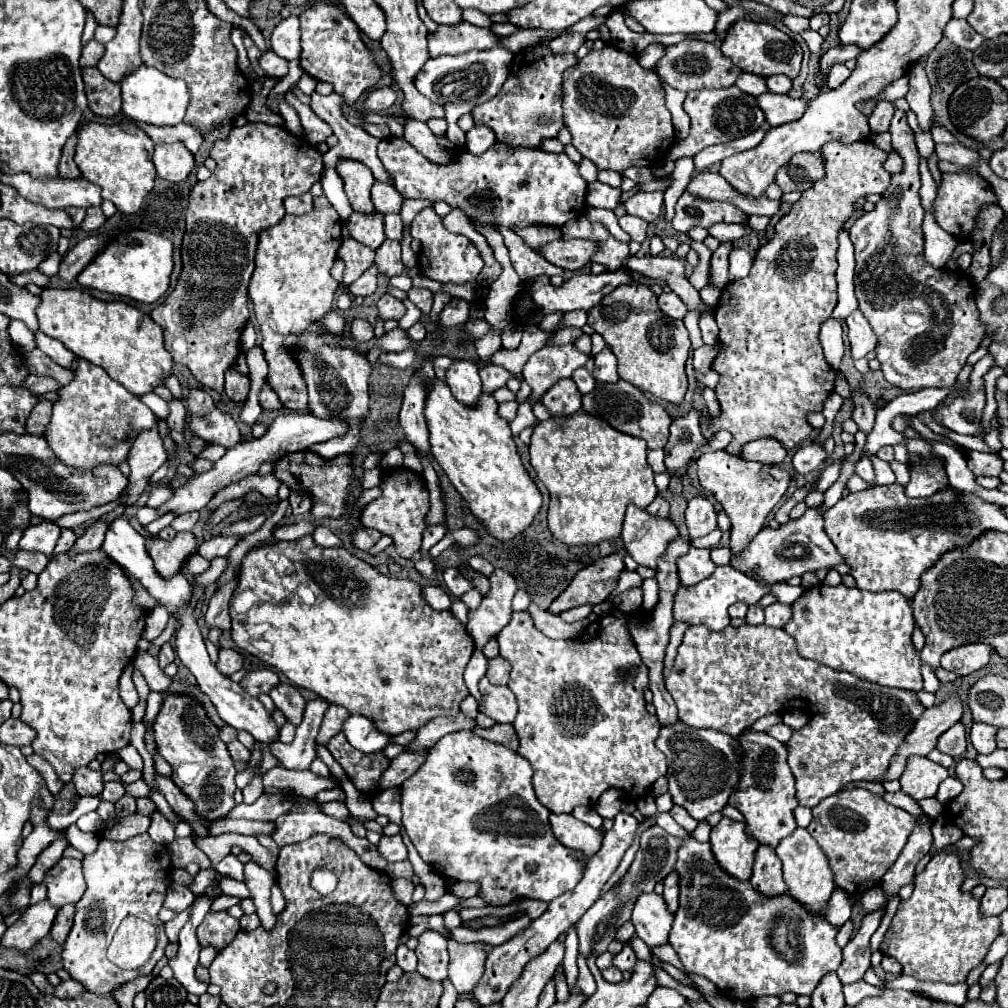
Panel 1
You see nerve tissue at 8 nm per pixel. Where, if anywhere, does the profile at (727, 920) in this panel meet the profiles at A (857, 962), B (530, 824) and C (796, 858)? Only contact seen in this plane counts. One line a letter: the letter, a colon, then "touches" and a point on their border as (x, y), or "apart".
A: touches (840, 961)
B: apart
C: touches (804, 904)

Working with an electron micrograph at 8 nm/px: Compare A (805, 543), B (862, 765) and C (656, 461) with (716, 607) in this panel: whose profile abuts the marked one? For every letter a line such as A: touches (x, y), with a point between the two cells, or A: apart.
A: touches (737, 569)
B: touches (709, 628)
C: apart

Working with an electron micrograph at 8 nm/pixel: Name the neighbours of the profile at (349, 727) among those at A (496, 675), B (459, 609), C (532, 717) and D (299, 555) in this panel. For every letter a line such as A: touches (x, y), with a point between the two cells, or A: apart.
A: apart
B: apart
C: apart
D: touches (373, 721)

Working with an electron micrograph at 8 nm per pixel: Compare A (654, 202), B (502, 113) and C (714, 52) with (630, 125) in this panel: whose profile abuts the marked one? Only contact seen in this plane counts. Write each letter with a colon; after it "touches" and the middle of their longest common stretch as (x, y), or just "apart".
A: apart
B: touches (562, 91)
C: touches (659, 76)

